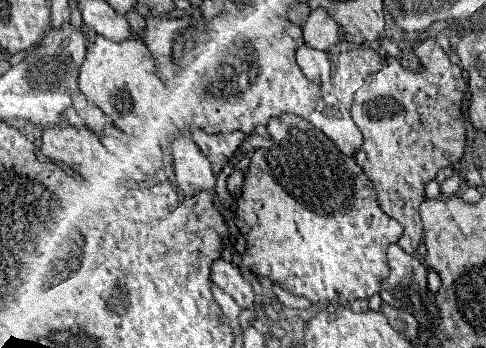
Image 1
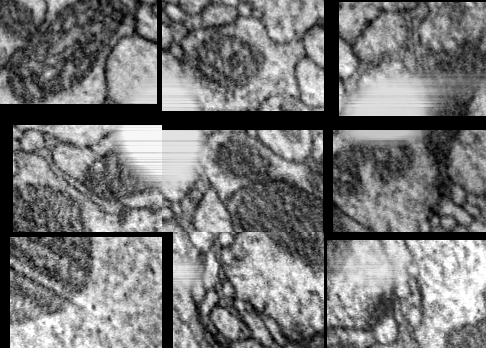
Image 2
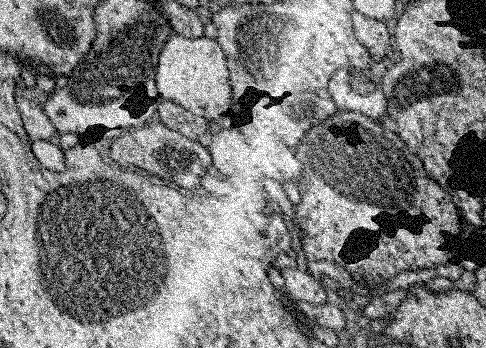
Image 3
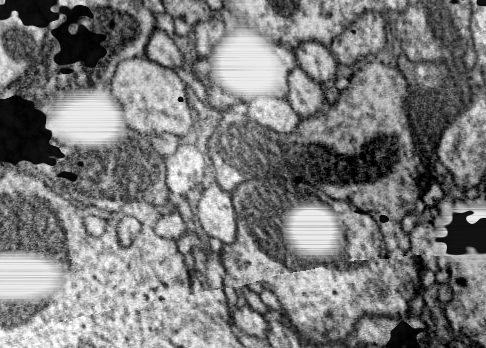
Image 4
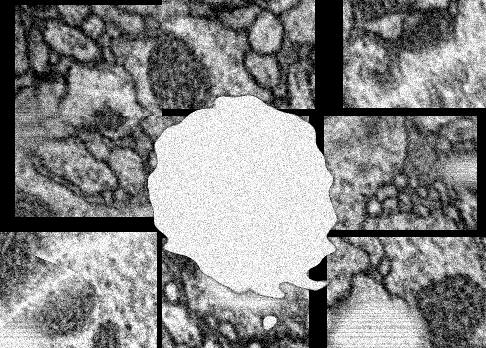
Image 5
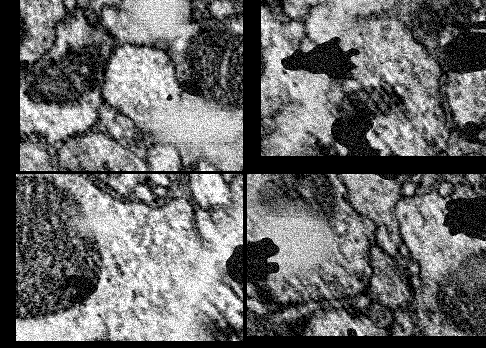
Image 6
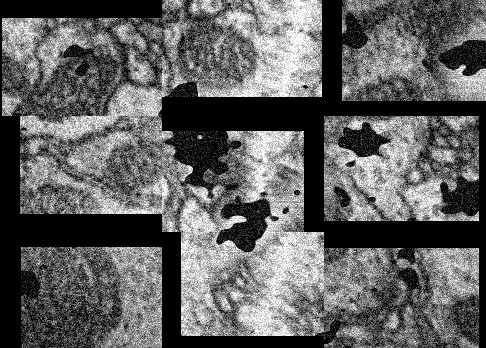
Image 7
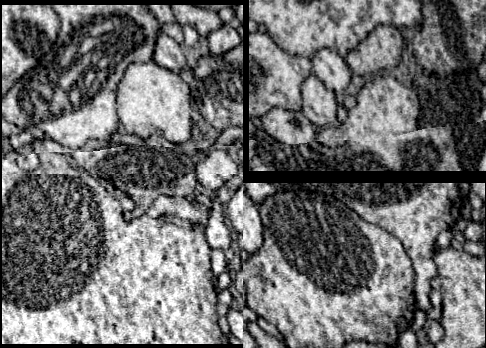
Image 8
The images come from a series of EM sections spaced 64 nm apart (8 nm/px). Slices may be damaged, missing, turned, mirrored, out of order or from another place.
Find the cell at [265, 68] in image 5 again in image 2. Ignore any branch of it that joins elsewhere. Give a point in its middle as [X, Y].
[317, 90]

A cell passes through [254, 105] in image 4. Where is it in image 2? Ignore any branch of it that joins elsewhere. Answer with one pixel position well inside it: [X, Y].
[287, 137]

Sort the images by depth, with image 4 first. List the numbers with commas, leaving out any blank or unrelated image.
4, 8, 2, 7, 3, 6, 1, 5

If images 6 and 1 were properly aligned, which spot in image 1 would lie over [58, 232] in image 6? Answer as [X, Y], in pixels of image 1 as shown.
[35, 227]

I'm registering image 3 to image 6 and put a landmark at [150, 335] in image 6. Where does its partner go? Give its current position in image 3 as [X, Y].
[231, 307]

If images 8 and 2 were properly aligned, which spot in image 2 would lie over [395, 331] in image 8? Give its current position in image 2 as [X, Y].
[374, 317]

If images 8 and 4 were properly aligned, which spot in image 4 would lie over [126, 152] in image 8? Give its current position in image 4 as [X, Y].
[89, 153]

